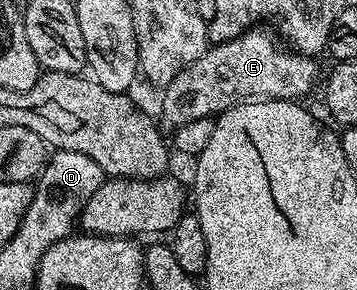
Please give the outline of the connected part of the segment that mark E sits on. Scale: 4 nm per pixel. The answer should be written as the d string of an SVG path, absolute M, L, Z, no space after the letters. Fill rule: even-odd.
M251 28L245 34L236 36L227 42L211 45L188 68L184 68L161 91L163 127L177 128L184 124L192 124L192 120L214 118L226 110L230 110L239 102L265 100L268 98L285 98L287 100L302 100L302 97L314 86L318 78L318 66L313 57L297 53L287 48L273 33Z

